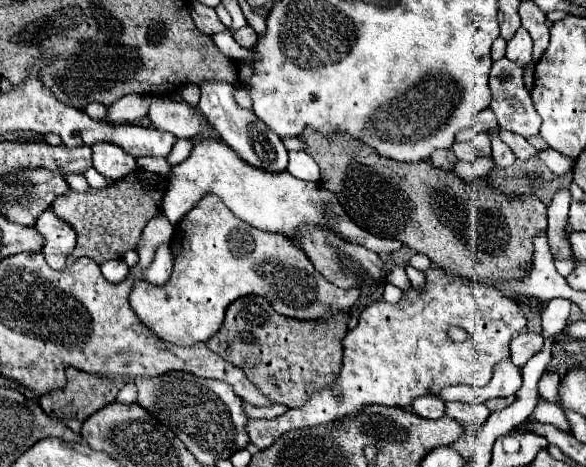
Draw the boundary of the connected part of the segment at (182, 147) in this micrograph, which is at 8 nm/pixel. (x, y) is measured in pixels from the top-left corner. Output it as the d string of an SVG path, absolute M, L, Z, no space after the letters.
M177 139L171 153L167 155L167 161L169 161L169 165L179 165L185 157L189 157L189 153L191 153L191 141L189 139Z

